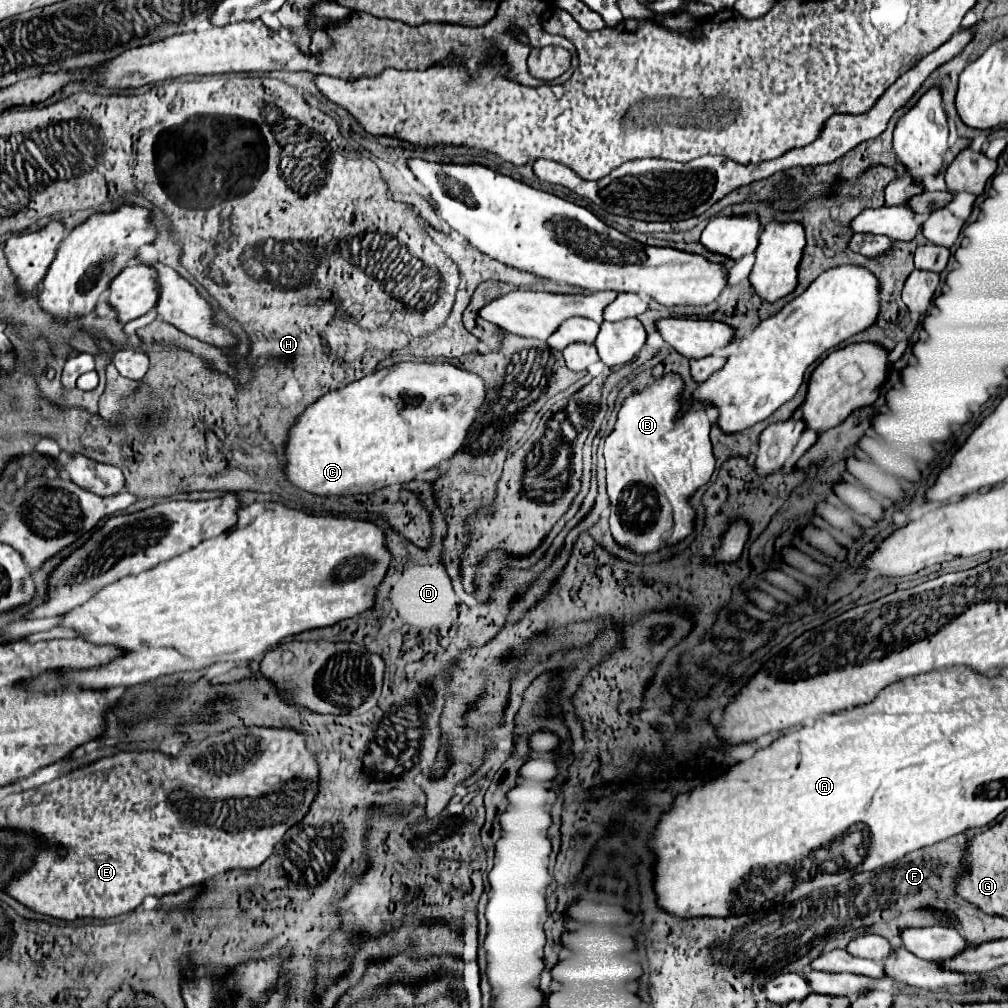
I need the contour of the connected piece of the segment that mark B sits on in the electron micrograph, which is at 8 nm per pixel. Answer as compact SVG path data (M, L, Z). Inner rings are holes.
M677 374L653 380L653 384L623 402L615 430L605 440L611 534L621 548L637 554L673 546L693 532L695 510L689 500L715 472L709 440L711 422L705 410L693 408L675 420L681 408L681 390L683 382Z

